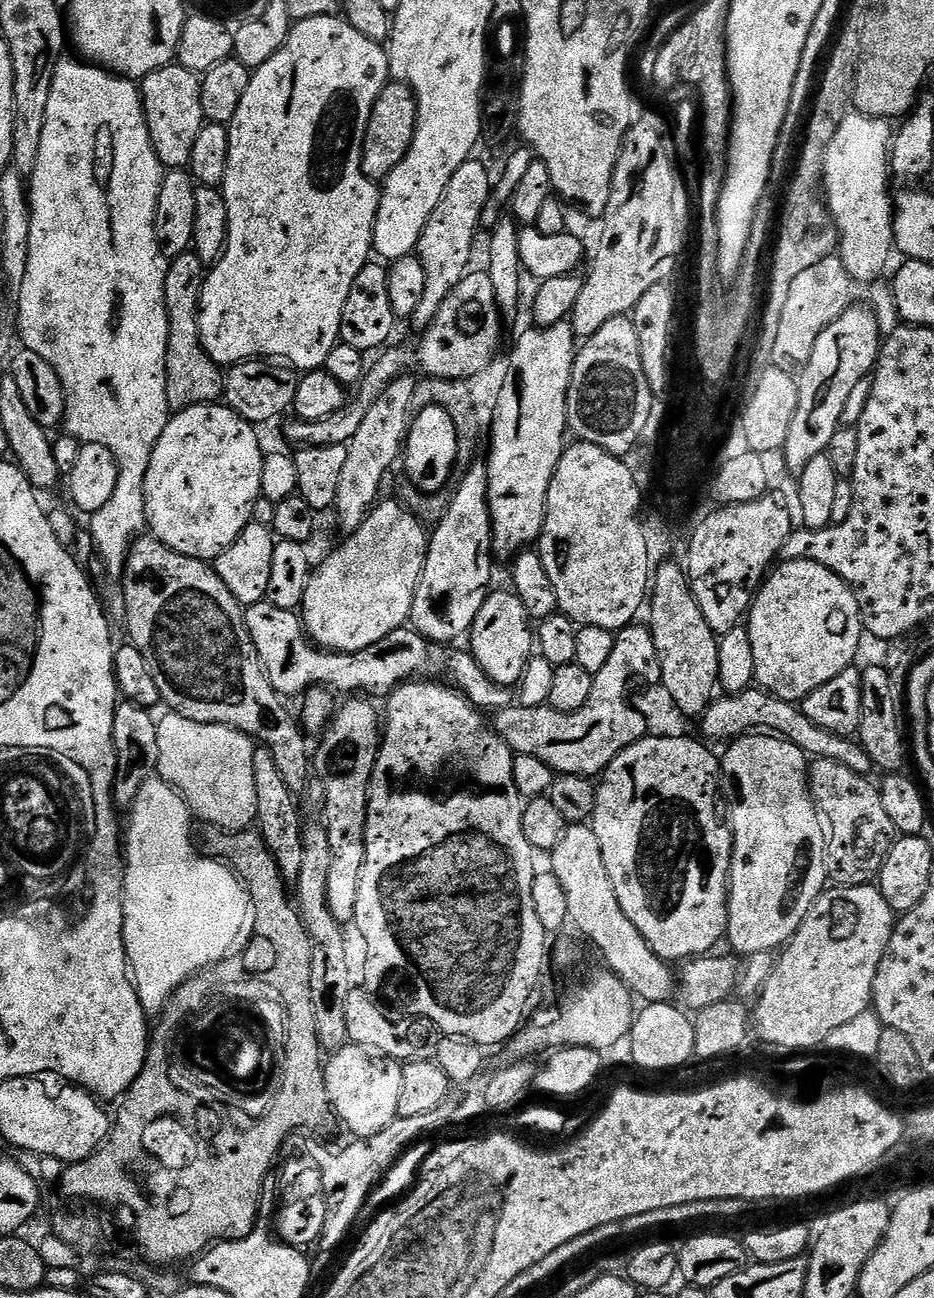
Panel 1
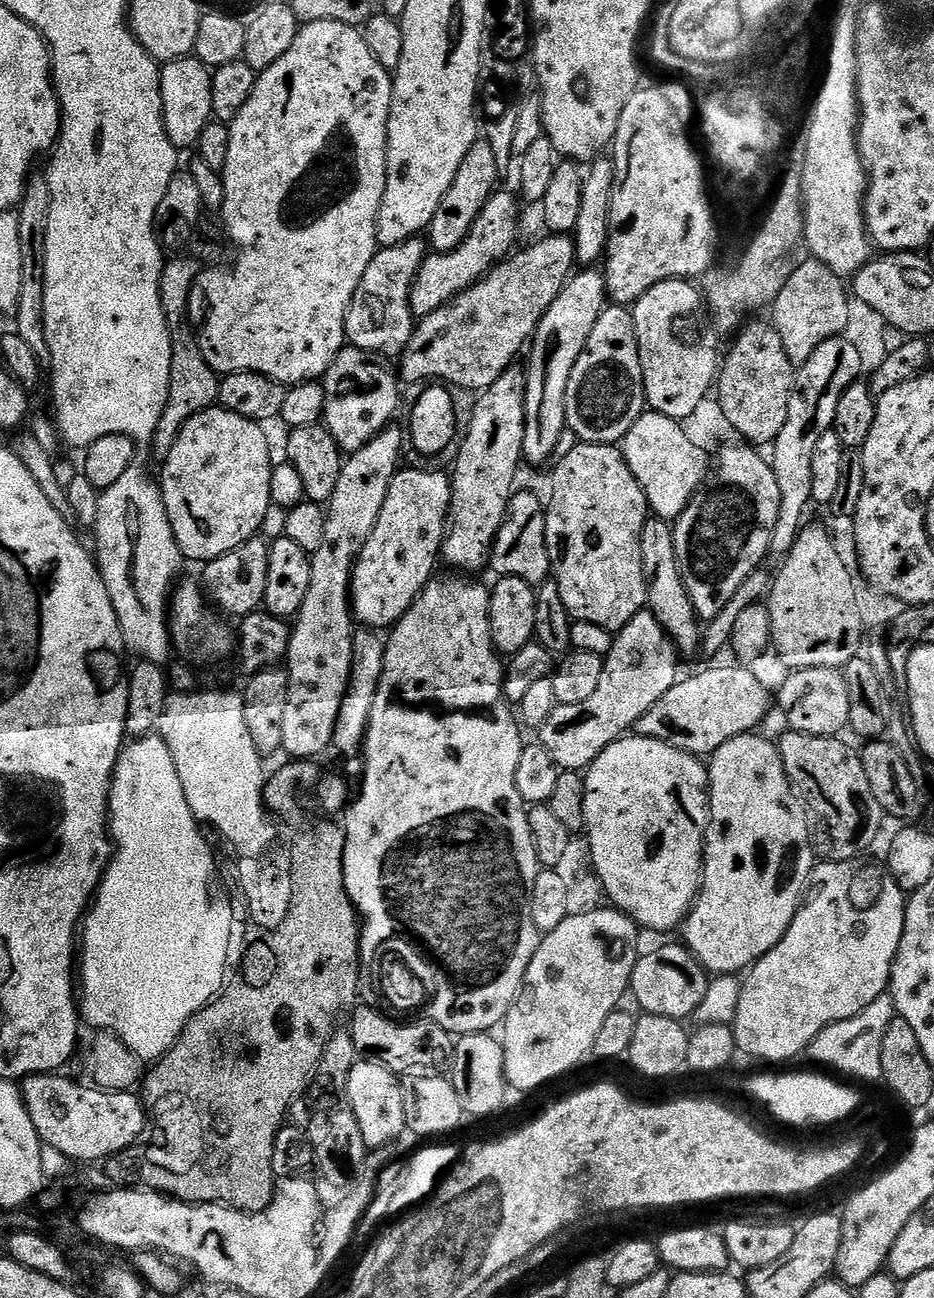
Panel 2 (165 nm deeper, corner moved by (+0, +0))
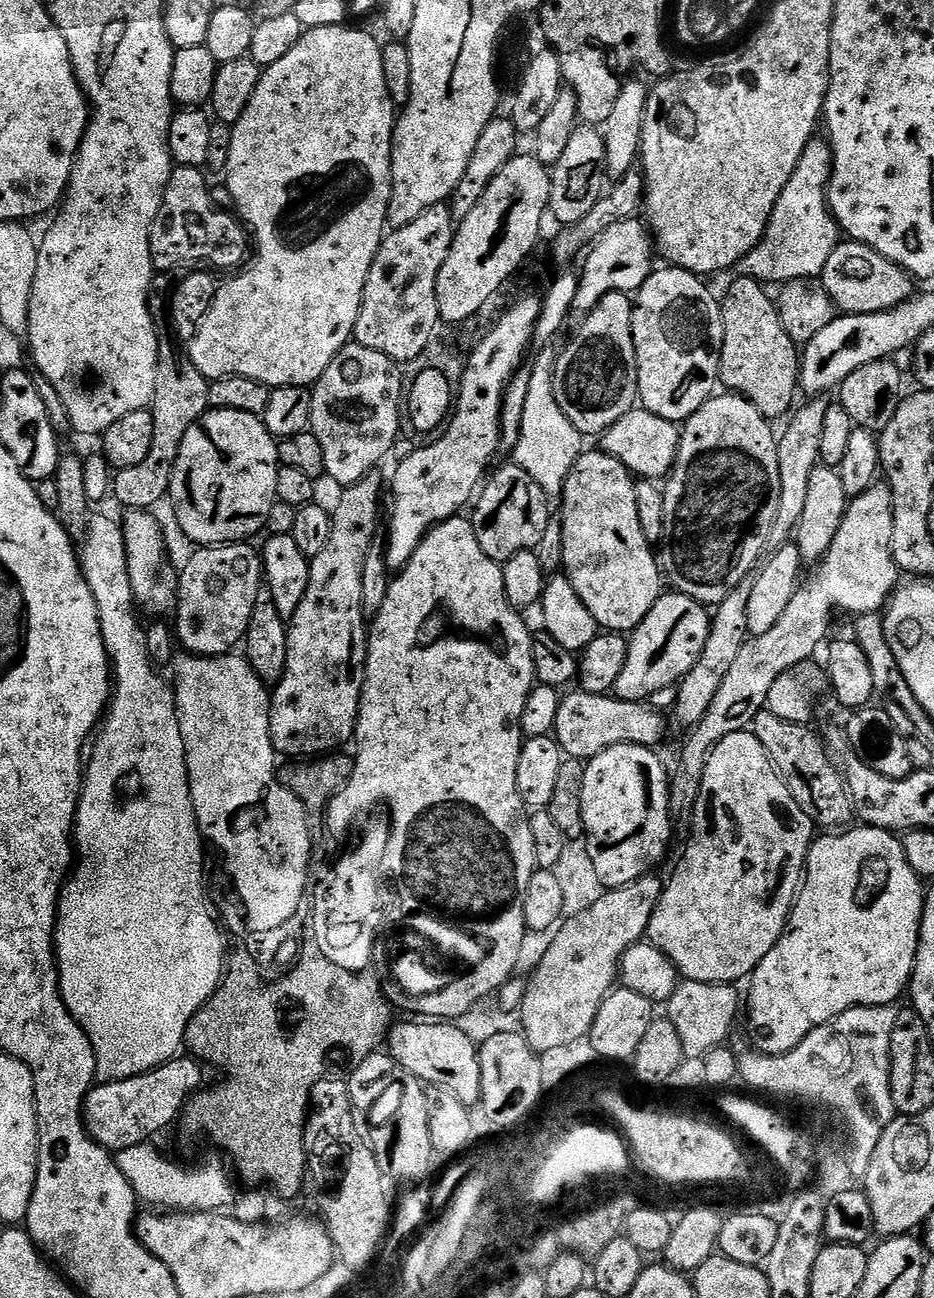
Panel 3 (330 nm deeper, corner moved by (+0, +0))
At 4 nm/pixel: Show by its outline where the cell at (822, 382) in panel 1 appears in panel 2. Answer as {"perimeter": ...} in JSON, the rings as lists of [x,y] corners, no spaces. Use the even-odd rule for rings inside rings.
{"perimeter":[[[844,338],[827,340],[810,354],[805,364],[799,365],[796,381],[792,383],[790,406],[786,410],[786,426],[771,445],[770,463],[774,478],[778,478],[778,522],[772,531],[771,555],[783,558],[800,537],[800,529],[805,523],[804,511],[812,504],[811,484],[814,482],[814,469],[810,461],[814,458],[822,434],[832,431],[834,414],[838,410],[838,398],[851,384],[857,383],[863,373],[862,361],[857,350]]]}

